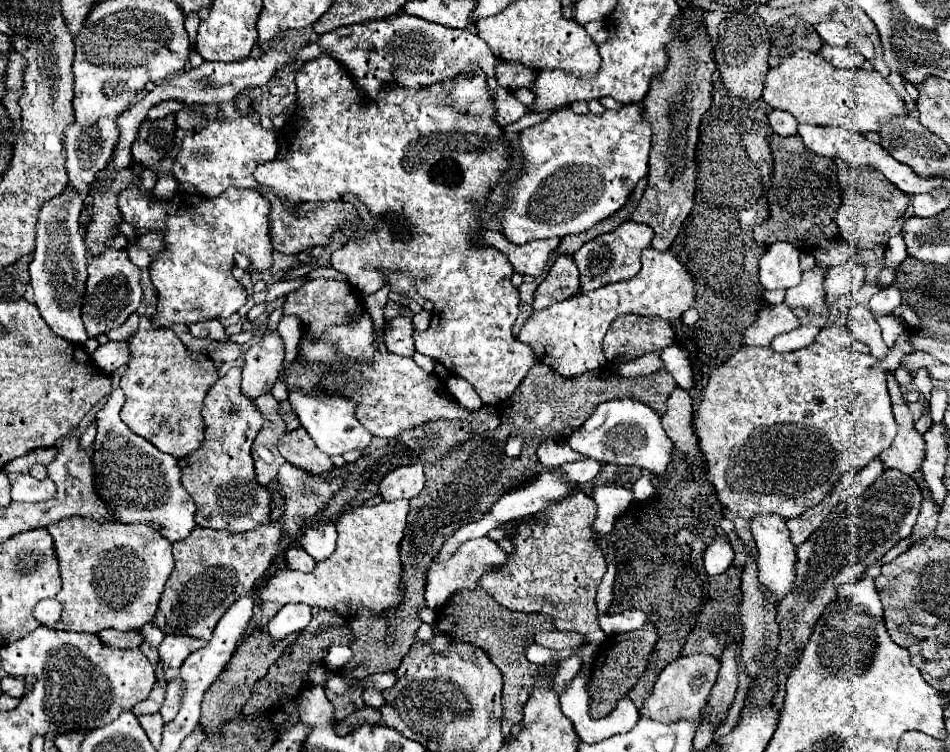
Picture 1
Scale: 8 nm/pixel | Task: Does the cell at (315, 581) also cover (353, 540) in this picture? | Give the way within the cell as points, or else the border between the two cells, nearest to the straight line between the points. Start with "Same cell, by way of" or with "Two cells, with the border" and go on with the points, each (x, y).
Same cell, by way of (316, 581), (342, 551)

